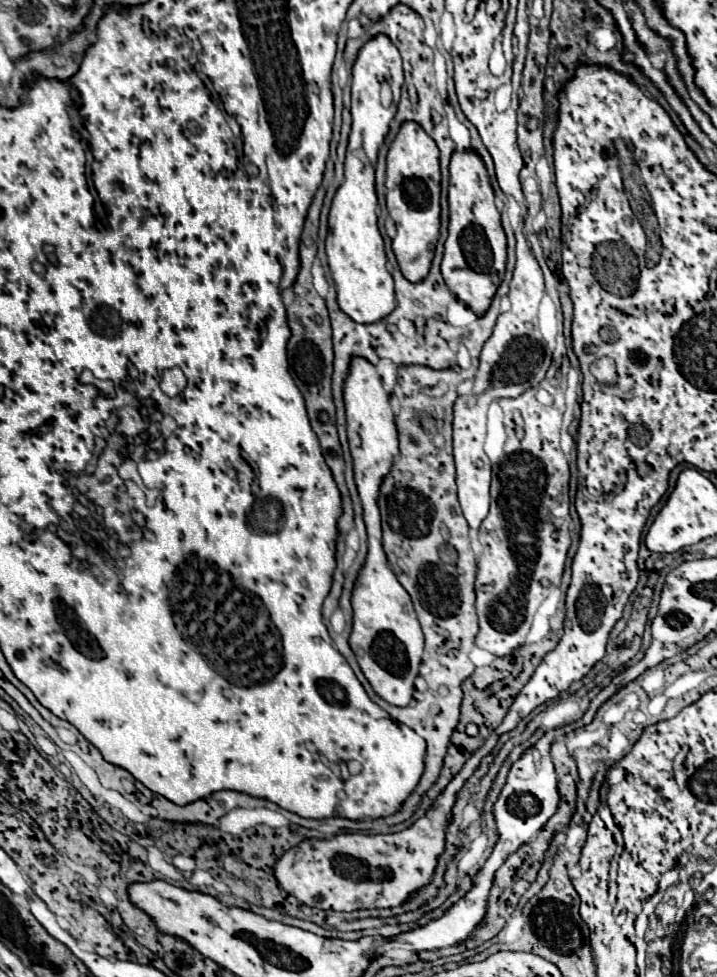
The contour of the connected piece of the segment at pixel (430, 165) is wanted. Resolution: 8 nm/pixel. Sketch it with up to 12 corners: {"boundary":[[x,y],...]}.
{"boundary":[[403,123],[387,153],[393,251],[423,281],[439,241],[439,149]]}

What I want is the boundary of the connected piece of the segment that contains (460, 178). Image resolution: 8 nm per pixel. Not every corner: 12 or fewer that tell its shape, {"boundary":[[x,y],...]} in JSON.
{"boundary":[[455,151],[441,273],[483,317],[507,241],[487,169]]}

